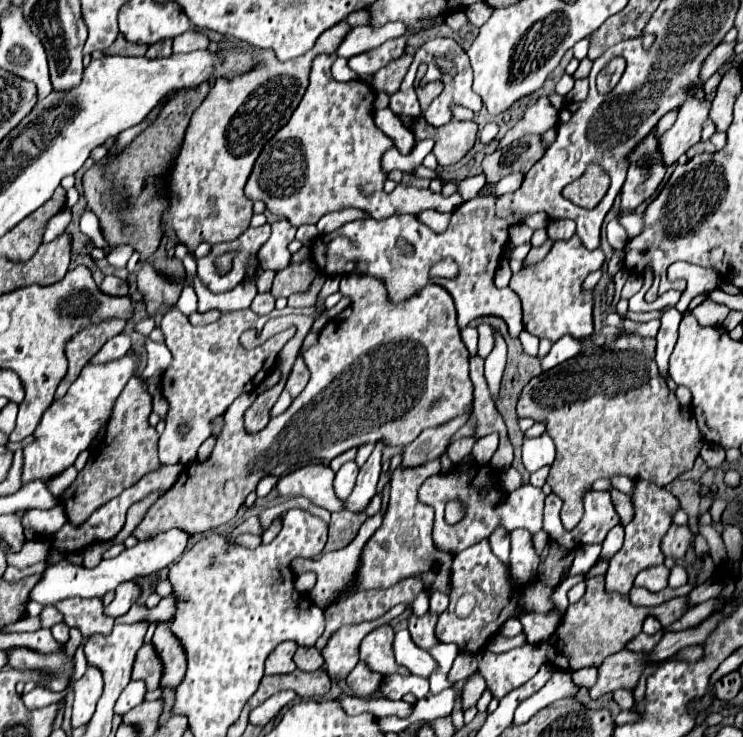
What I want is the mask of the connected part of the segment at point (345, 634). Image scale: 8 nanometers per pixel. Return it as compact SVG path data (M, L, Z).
M398 605L378 621L360 623L360 625L352 625L352 627L342 627L338 633L332 635L326 647L324 647L324 651L322 651L327 673L332 681L344 679L348 675L348 671L358 663L358 647L360 647L362 639L372 629L376 629L376 627L388 623L390 619L394 619L396 615L400 615L404 609L406 609L404 605Z

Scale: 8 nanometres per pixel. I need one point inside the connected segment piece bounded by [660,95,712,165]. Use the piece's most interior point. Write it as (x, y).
(693, 114)

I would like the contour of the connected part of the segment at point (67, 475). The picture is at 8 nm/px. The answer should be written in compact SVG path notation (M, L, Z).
M68 467L66 471L62 471L62 475L50 479L50 483L46 483L46 487L54 497L60 497L60 493L76 479L76 475L78 475L78 471L74 467Z

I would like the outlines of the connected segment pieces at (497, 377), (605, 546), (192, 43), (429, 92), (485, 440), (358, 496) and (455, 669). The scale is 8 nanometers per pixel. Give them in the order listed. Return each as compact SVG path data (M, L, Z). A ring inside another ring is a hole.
M494 329L494 349L486 357L486 371L484 371L494 403L498 401L498 395L500 395L504 367L506 367L506 341L504 341L502 333L498 329Z
M616 525L608 531L604 543L602 543L602 553L600 557L612 557L620 547L622 547L622 539L624 539L624 527Z
M186 31L174 37L174 53L186 53L194 49L208 49L210 39L200 31Z
M420 65L418 67L418 77L416 77L416 83L414 83L414 87L416 87L416 93L418 93L418 101L420 101L420 107L422 107L422 111L426 111L426 107L434 101L434 97L442 91L440 89L440 81L422 81L424 79L424 75L426 75L426 65Z
M490 433L490 435L482 437L482 439L478 439L478 443L474 445L472 455L480 465L486 465L490 461L490 457L494 455L496 447L498 447L498 433Z
M376 443L376 449L372 451L370 459L360 467L356 487L354 487L352 495L346 499L346 509L364 511L368 501L374 497L376 487L378 487L378 479L380 479L380 473L382 473L380 459L382 459L384 449L386 449L386 443Z
M460 653L460 655L456 657L452 669L448 671L448 681L454 683L454 681L458 681L460 677L468 677L472 671L476 671L476 667L478 667L476 655L462 655L462 653Z

